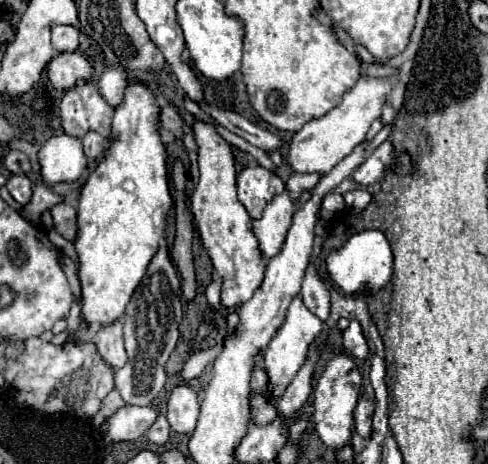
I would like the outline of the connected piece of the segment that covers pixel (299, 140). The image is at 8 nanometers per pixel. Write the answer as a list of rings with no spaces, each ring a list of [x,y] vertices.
[[[359,78],[357,84],[343,96],[341,104],[321,118],[307,122],[289,142],[285,156],[293,172],[301,174],[329,174],[345,156],[353,152],[365,140],[365,134],[373,120],[381,116],[381,108],[391,94],[395,78]]]

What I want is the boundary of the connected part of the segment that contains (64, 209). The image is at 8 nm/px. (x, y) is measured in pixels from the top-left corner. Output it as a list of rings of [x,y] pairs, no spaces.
[[[57,204],[53,210],[51,210],[51,216],[53,216],[53,226],[55,230],[67,238],[67,240],[73,240],[75,238],[75,208],[69,206],[69,204]]]

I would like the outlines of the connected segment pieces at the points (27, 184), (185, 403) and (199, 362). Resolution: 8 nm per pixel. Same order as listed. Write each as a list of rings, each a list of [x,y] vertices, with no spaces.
[[[11,176],[7,180],[7,190],[9,194],[19,202],[19,204],[27,204],[29,198],[31,198],[31,188],[33,188],[33,182],[27,178],[27,176]]]
[[[177,384],[169,392],[167,400],[167,420],[175,432],[191,434],[195,430],[199,416],[199,400],[193,388],[187,384]]]
[[[219,338],[219,343],[215,348],[201,350],[201,352],[197,352],[197,354],[189,356],[189,358],[187,358],[187,364],[185,364],[183,372],[181,372],[181,376],[183,376],[185,380],[191,380],[191,378],[201,376],[201,372],[205,370],[205,366],[207,366],[207,364],[211,364],[211,362],[221,354],[221,348],[223,348],[223,341]]]

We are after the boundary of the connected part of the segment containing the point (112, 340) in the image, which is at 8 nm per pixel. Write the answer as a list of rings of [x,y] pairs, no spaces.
[[[115,322],[111,326],[101,326],[93,338],[99,356],[107,366],[119,370],[127,362],[125,346],[123,346],[123,324]]]

